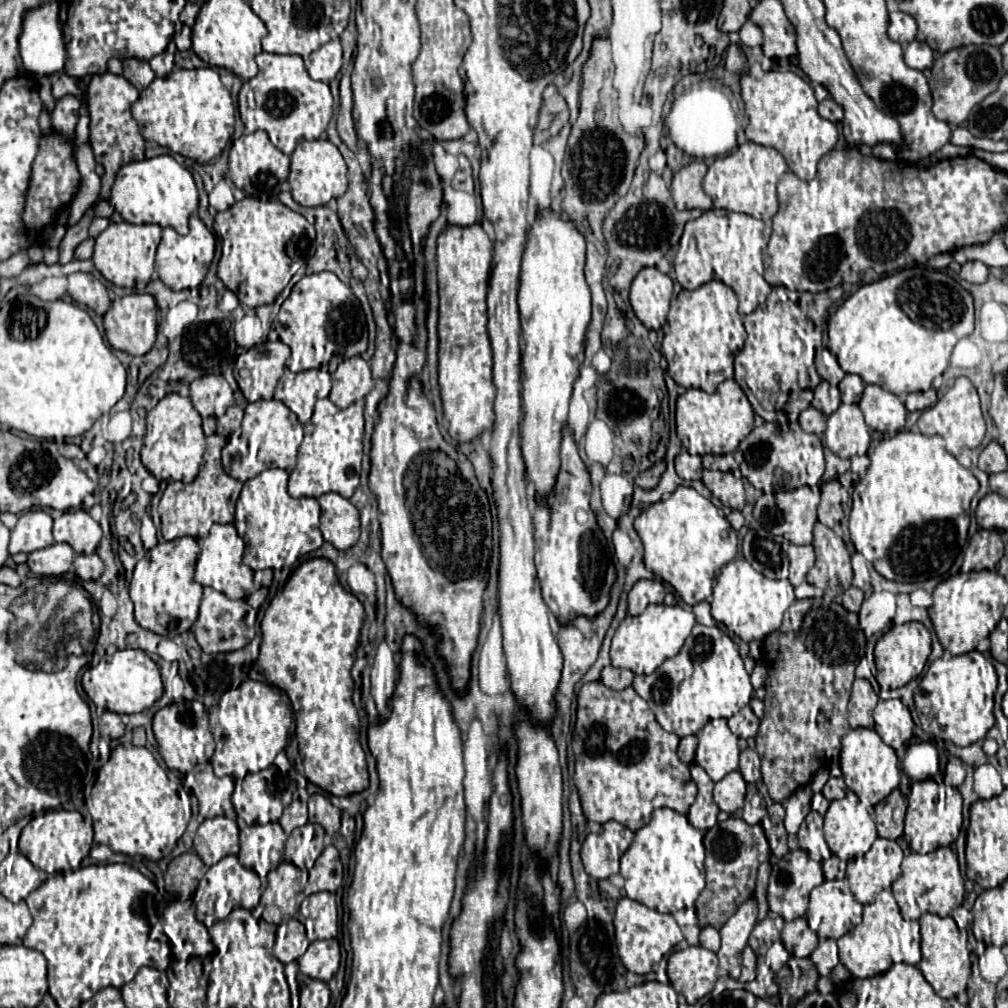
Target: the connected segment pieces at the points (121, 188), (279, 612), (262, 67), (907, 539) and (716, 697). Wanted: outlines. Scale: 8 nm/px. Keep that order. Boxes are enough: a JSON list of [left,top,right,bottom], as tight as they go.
[[109,154,199,234],[257,558,369,796],[238,52,333,156],[849,432,979,582],[633,624,753,736]]

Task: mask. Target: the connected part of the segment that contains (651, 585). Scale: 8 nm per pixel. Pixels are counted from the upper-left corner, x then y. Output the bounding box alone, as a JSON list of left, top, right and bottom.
[629,580,665,616]

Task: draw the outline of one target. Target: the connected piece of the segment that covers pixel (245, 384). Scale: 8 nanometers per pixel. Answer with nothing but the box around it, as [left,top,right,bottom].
[233,342,289,402]

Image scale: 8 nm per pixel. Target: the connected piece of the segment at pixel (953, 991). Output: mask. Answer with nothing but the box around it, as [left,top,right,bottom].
[919,914,971,998]

